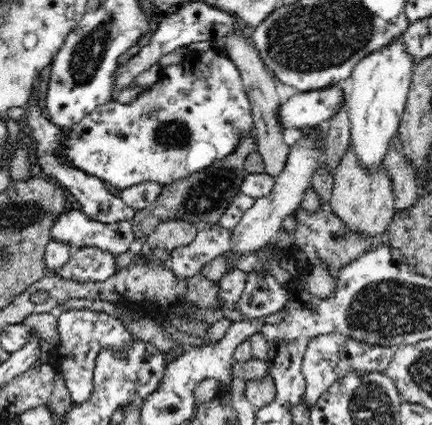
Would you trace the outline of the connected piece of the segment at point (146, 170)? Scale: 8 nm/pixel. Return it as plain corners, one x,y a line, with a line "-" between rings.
220,50
189,53
177,65
163,67
159,81
151,84
131,104
121,104
114,99
95,107
87,117
66,129
60,157
85,174
109,181
119,190
145,181
168,186
193,173
210,170
216,162
239,149
240,139
254,129
251,104
244,90
240,71

